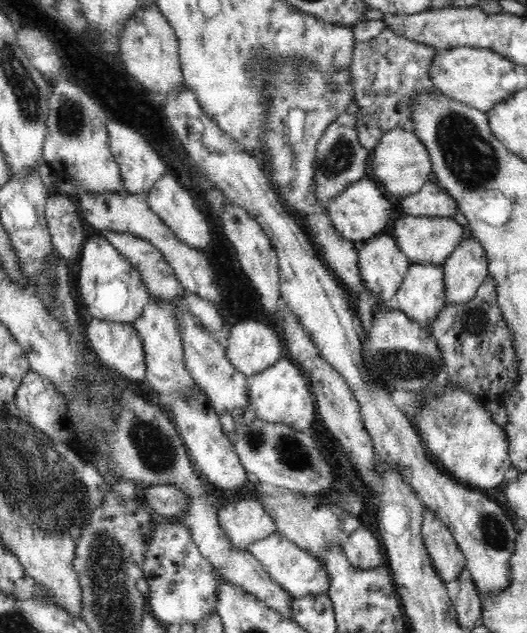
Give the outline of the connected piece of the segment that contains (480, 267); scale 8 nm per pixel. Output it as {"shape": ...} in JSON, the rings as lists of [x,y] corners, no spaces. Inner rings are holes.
{"shape":[[[468,235],[443,263],[446,306],[470,302],[489,277],[488,260],[482,244]]]}

